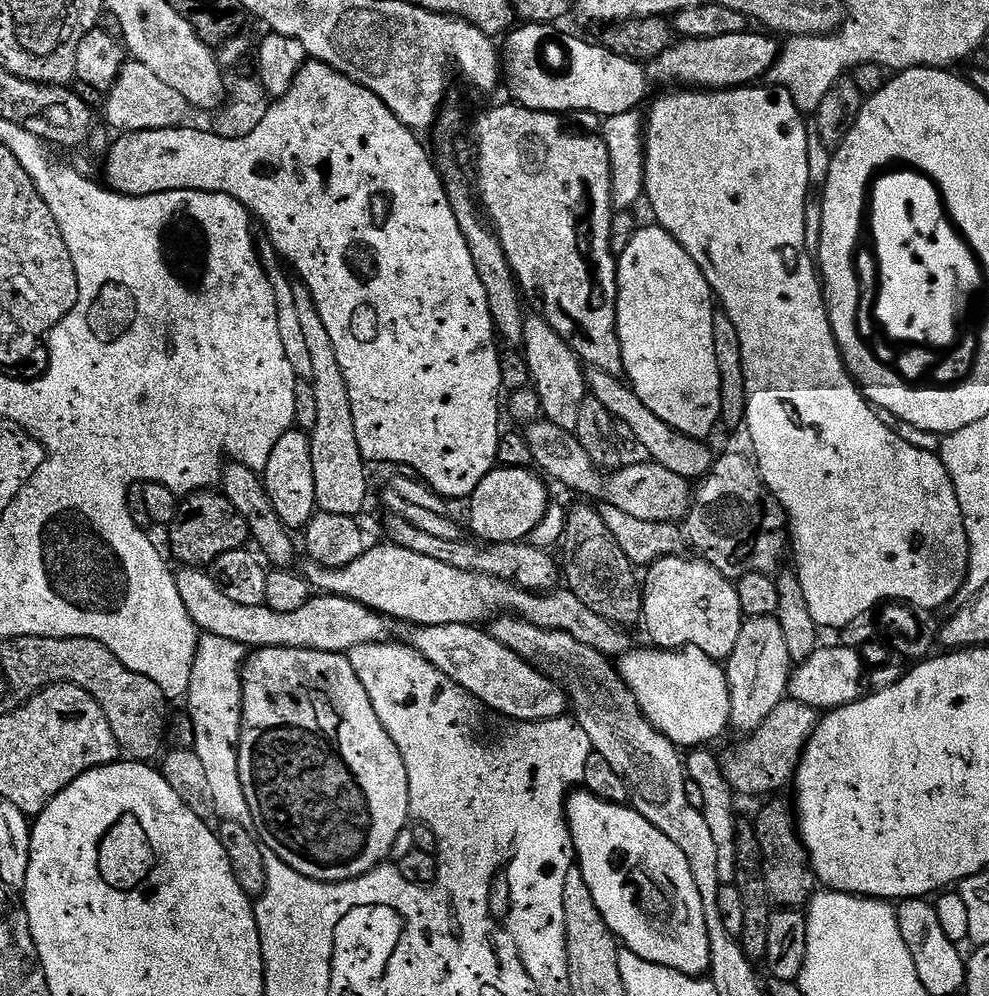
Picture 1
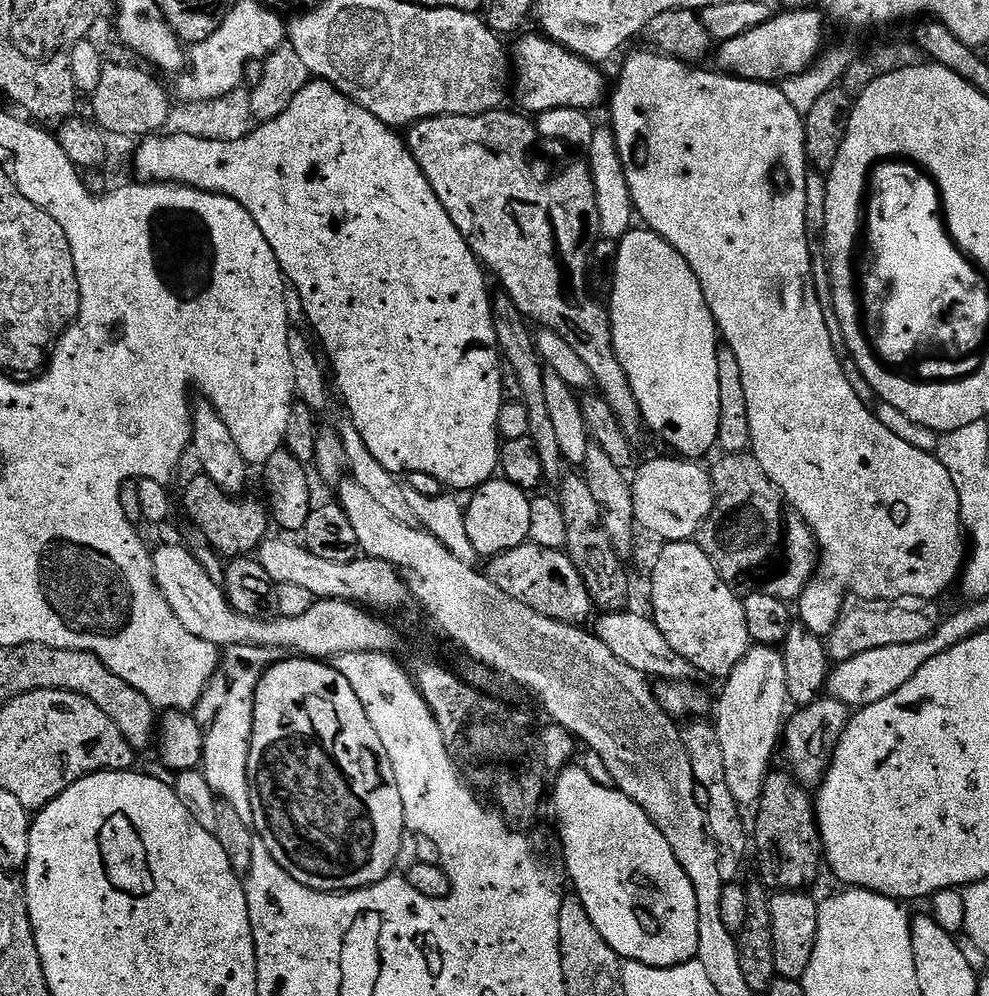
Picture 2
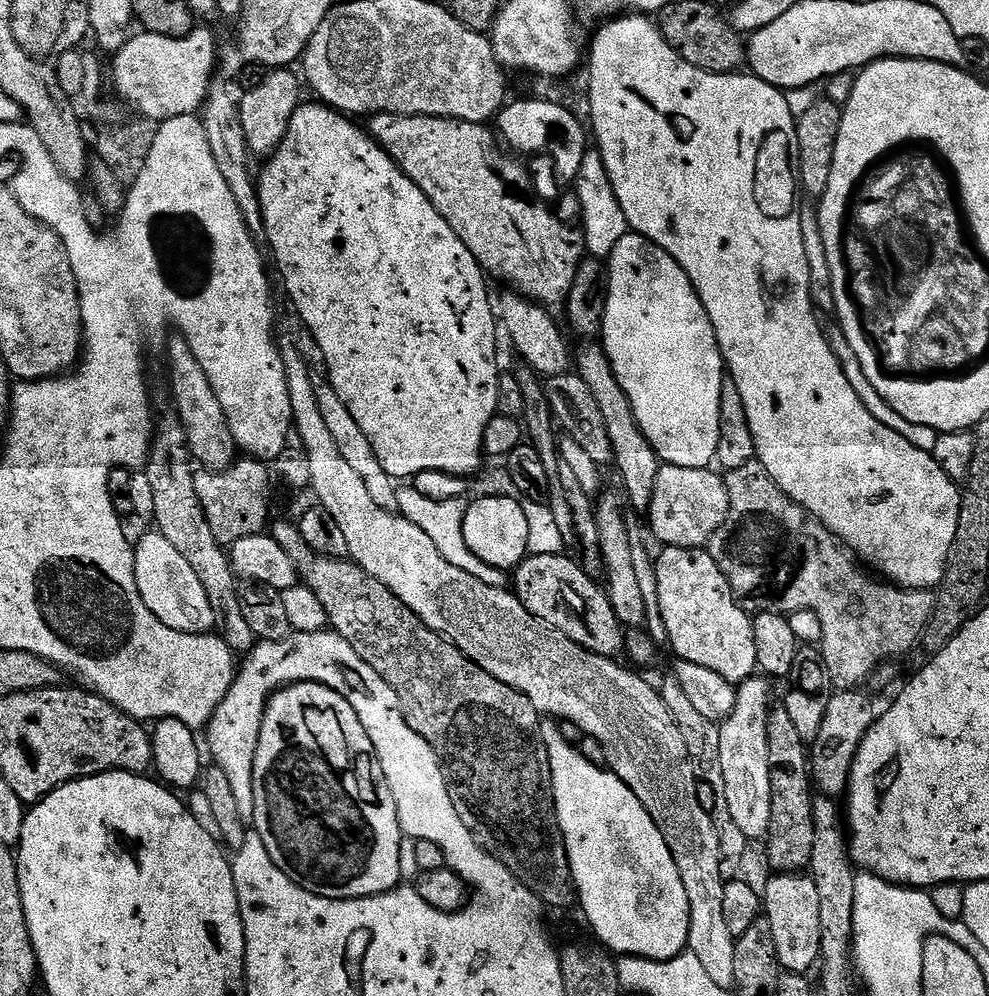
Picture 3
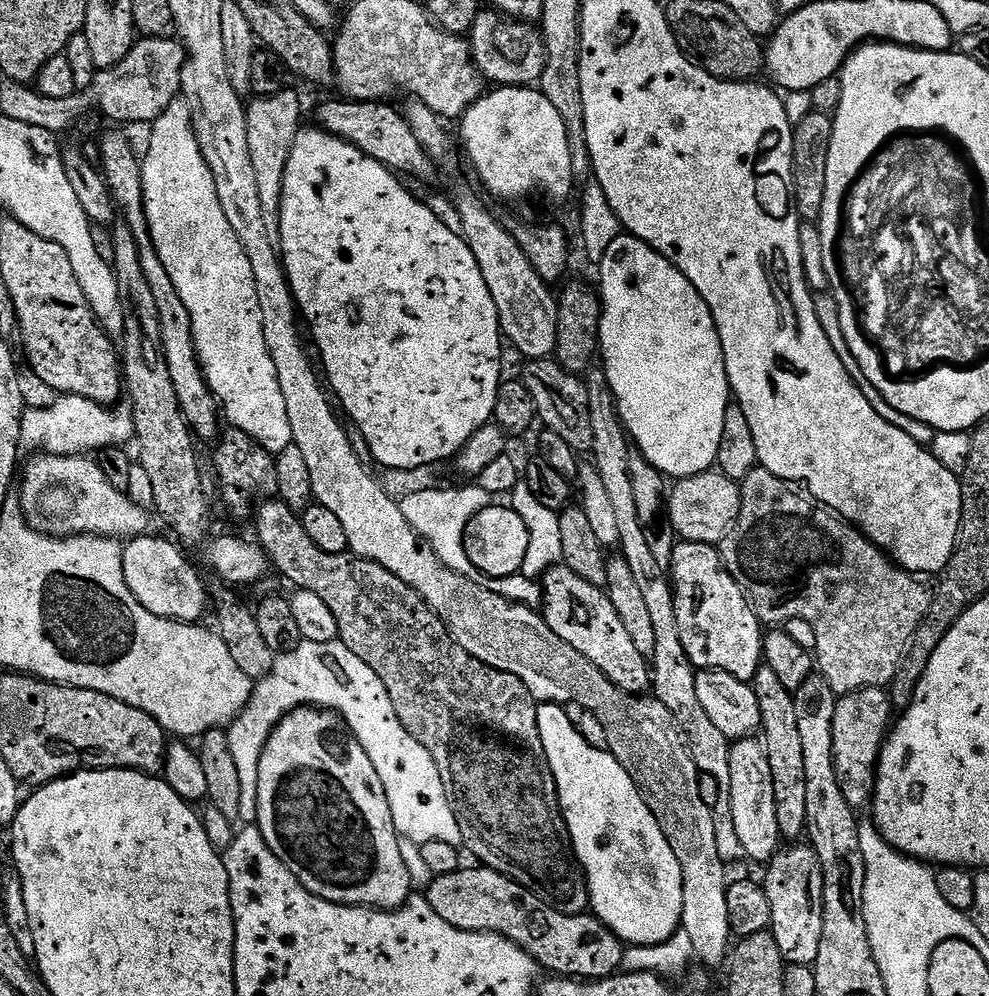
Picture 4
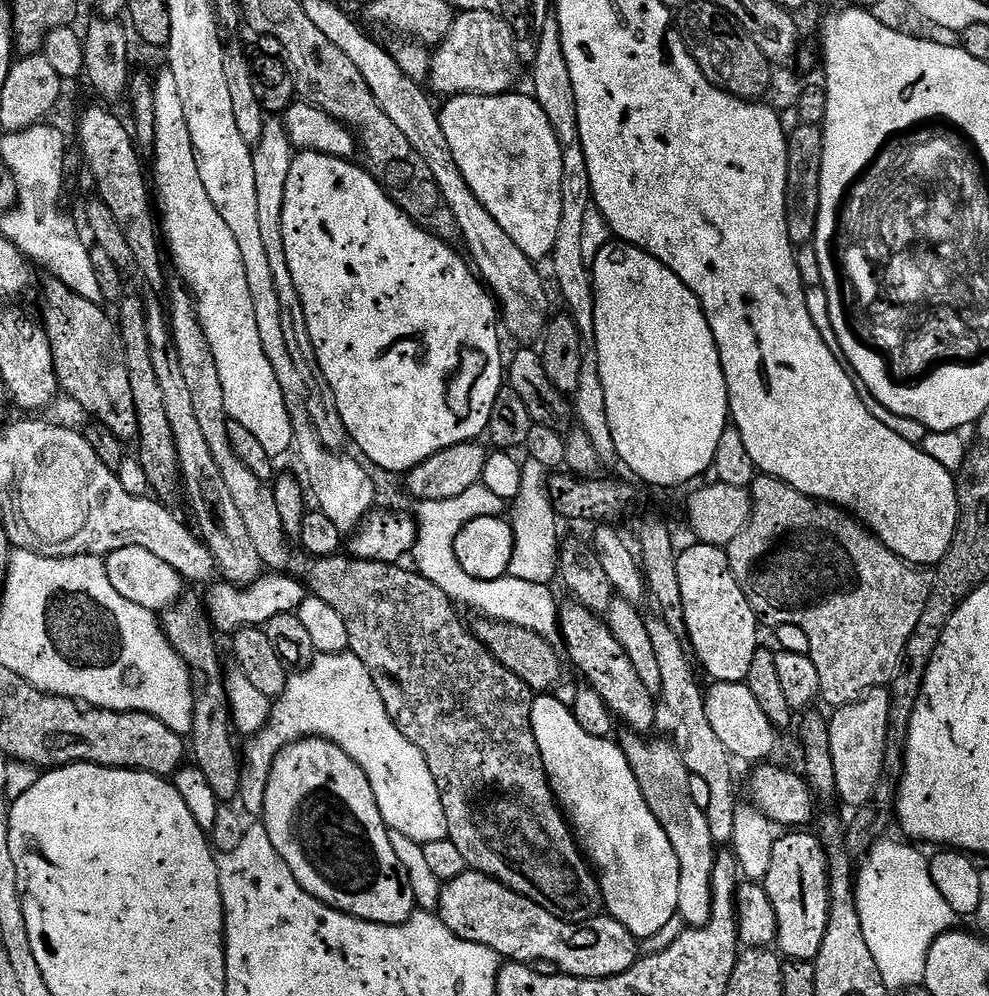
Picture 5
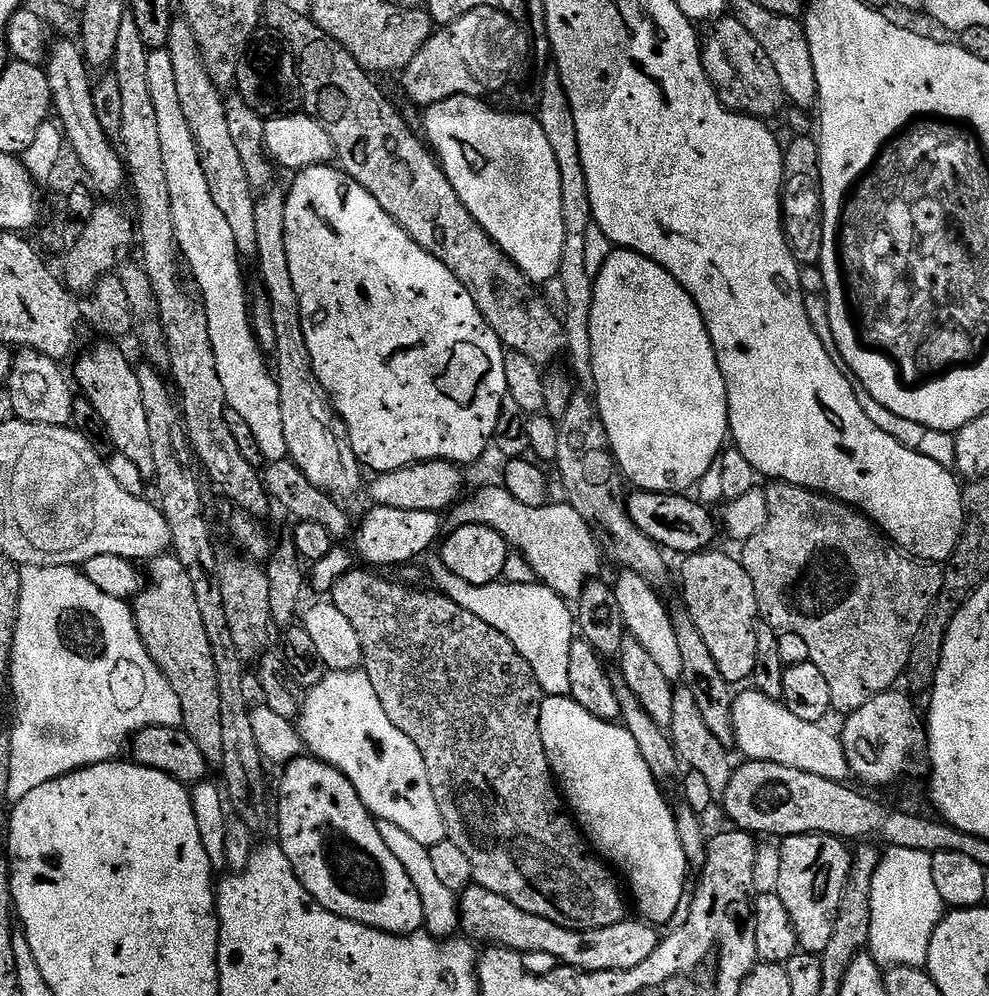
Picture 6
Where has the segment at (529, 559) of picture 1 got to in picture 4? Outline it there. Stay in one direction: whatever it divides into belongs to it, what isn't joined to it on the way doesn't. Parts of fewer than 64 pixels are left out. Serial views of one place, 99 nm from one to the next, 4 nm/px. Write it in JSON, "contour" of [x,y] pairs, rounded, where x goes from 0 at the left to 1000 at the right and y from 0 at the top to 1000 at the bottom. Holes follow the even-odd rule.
{"contour":[[[563,568],[550,575],[548,591],[549,620],[568,645],[576,645],[584,657],[593,657],[593,661],[629,693],[651,697],[658,692],[656,660],[645,657],[633,629],[629,629],[629,620],[625,620],[625,612],[621,612],[621,604],[617,604],[610,589],[598,587],[571,568]]]}

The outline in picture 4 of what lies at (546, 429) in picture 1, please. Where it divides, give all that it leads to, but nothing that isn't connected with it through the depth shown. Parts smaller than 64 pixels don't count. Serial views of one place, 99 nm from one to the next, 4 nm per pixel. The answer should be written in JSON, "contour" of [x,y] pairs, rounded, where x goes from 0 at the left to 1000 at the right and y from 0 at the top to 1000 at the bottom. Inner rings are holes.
{"contour":[[[717,472],[705,478],[693,478],[678,487],[673,498],[674,515],[687,541],[727,547],[740,531],[748,515],[748,488],[726,472]]]}

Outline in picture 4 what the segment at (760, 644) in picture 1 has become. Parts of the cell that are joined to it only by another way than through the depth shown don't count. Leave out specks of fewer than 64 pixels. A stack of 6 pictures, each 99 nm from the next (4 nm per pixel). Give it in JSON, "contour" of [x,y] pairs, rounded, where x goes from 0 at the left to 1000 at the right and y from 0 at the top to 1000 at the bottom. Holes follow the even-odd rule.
{"contour":[[[767,742],[745,743],[738,750],[738,813],[742,817],[742,834],[750,845],[750,853],[758,864],[765,863],[768,869],[790,854],[791,840],[787,833],[787,813],[783,809],[783,781],[779,781],[779,765],[772,756],[772,748]]]}

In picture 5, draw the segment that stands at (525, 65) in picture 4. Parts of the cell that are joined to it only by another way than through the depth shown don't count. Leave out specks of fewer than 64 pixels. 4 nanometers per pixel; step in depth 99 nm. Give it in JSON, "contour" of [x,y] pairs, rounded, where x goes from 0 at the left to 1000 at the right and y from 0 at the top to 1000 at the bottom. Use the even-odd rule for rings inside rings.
{"contour":[[[493,11],[464,13],[452,39],[436,57],[434,87],[446,96],[505,96],[521,87],[526,58],[520,46],[519,25]]]}

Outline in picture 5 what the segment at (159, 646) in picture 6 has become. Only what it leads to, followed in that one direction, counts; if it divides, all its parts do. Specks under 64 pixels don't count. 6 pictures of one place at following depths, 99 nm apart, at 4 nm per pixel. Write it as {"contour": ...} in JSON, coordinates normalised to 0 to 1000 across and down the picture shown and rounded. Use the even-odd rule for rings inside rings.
{"contour":[[[187,596],[183,598],[182,603],[178,605],[175,610],[170,611],[169,614],[165,615],[164,626],[166,628],[166,636],[168,641],[176,649],[176,653],[182,660],[187,663],[190,667],[190,673],[194,676],[194,685],[198,692],[198,704],[196,705],[196,725],[194,726],[194,733],[192,736],[192,755],[198,758],[198,763],[196,763],[197,770],[204,773],[204,777],[208,777],[208,782],[212,784],[212,789],[216,793],[216,797],[219,799],[223,805],[235,805],[240,802],[243,798],[243,779],[245,776],[245,761],[241,756],[241,751],[239,755],[239,747],[235,744],[235,739],[237,740],[237,731],[235,726],[235,716],[231,710],[231,693],[229,690],[229,675],[228,672],[222,672],[222,655],[218,652],[218,642],[220,642],[219,636],[216,634],[213,624],[210,622],[210,618],[206,612],[206,608],[201,597],[193,598],[193,596]]]}

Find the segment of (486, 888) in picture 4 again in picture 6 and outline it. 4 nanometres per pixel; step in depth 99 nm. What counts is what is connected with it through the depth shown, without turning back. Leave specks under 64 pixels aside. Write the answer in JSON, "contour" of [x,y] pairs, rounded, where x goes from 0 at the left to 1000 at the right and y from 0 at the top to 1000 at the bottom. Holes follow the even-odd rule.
{"contour":[[[482,887],[464,897],[463,909],[464,935],[474,945],[485,950],[515,952],[517,956],[527,958],[547,956],[550,960],[559,960],[567,969],[583,972],[586,976],[641,974],[641,970],[653,966],[653,962],[661,958],[669,943],[668,937],[663,937],[666,935],[660,929],[647,922],[633,922],[628,928],[592,936],[560,930],[560,926],[552,926],[552,922],[544,922],[542,918],[532,918],[532,914],[524,914],[520,906],[508,902],[506,898],[499,898],[499,894],[491,894]]]}

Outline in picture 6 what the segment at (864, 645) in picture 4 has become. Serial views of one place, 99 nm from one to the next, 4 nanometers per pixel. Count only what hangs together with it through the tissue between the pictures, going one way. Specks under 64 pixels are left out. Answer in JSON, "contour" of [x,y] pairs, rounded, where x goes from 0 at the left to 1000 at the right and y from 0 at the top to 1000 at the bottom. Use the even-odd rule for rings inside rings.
{"contour":[[[781,484],[772,490],[775,496],[775,508],[777,519],[775,528],[762,536],[762,540],[751,543],[752,558],[750,565],[754,576],[758,576],[758,584],[762,584],[762,596],[764,597],[764,608],[771,626],[785,632],[786,636],[798,635],[807,637],[815,644],[815,650],[819,652],[818,663],[831,678],[835,685],[839,685],[839,705],[842,712],[847,716],[856,717],[876,709],[880,701],[888,697],[905,692],[906,682],[913,680],[918,673],[918,662],[920,653],[924,649],[924,641],[928,641],[928,633],[936,624],[936,620],[942,615],[946,603],[950,601],[950,593],[954,591],[954,572],[949,565],[941,562],[932,562],[918,557],[917,554],[906,549],[873,514],[866,513],[859,506],[853,506],[849,502],[843,502],[840,498],[828,494],[821,494],[817,490],[808,490],[802,486],[792,484]]]}

